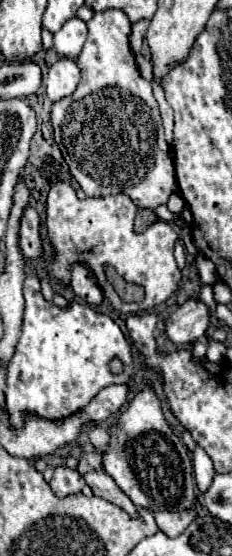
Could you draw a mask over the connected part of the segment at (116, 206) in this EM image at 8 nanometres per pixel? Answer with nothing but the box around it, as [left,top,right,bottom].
[47,183,179,315]

